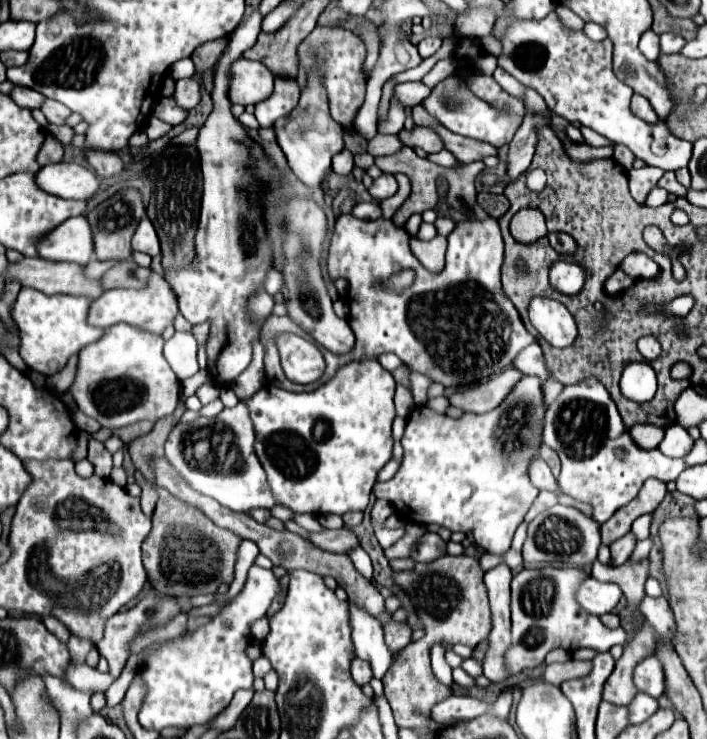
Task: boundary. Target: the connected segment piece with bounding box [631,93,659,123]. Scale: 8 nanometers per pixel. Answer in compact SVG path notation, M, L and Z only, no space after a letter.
M633 95L633 101L631 101L631 107L633 107L633 113L637 115L637 117L641 117L643 121L649 121L649 123L657 123L659 121L659 117L657 117L657 113L653 111L653 107L651 107L651 103L643 97L643 95Z

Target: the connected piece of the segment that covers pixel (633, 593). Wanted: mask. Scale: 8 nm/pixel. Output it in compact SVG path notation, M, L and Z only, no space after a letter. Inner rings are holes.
M643 559L641 563L627 561L623 567L609 567L609 565L595 561L591 575L597 581L619 585L627 599L627 609L631 609L635 613L635 617L643 619L643 613L639 611L639 603L645 597L645 581L649 577L647 567L649 567L647 559Z

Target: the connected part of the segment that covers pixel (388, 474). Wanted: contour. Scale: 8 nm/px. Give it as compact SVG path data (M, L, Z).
M391 459L391 461L379 471L377 481L389 481L389 479L397 473L397 469L399 469L399 461L397 461L397 459Z

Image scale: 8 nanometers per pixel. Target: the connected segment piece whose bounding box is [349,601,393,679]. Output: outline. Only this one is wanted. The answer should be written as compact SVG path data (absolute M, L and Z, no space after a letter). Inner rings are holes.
M349 601L349 619L351 619L351 631L353 631L351 637L355 645L355 655L359 659L367 659L373 667L373 675L377 679L383 679L385 671L391 665L393 655L389 653L383 641L381 623L355 601Z

